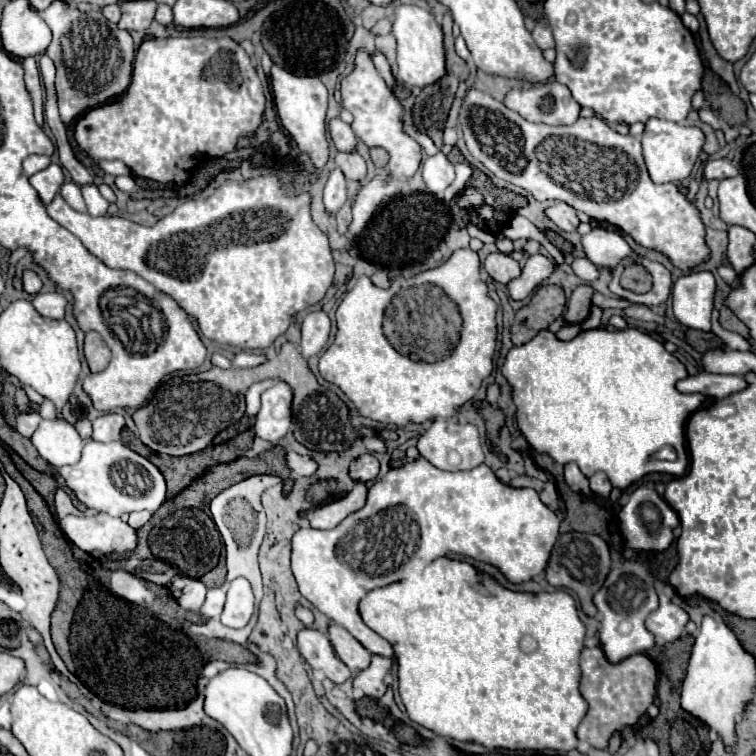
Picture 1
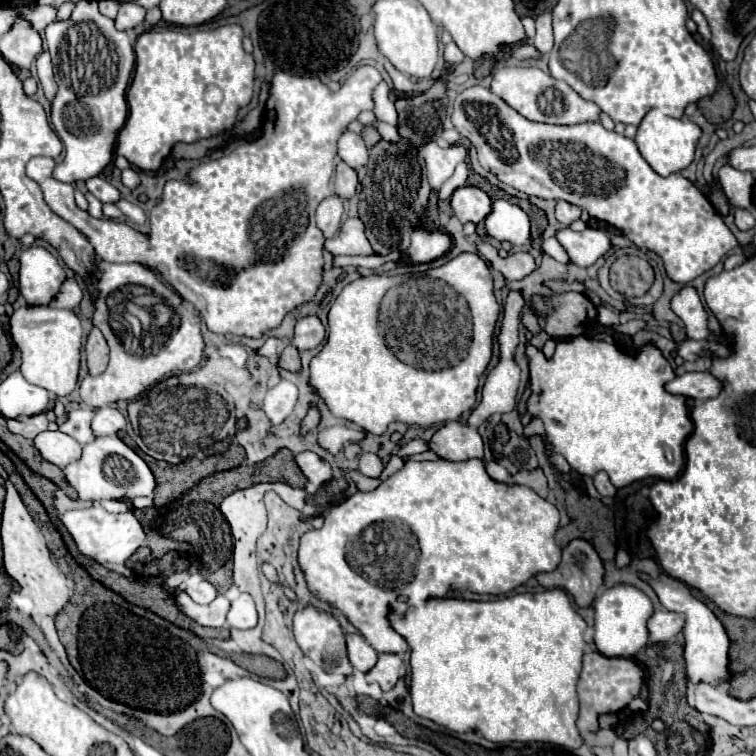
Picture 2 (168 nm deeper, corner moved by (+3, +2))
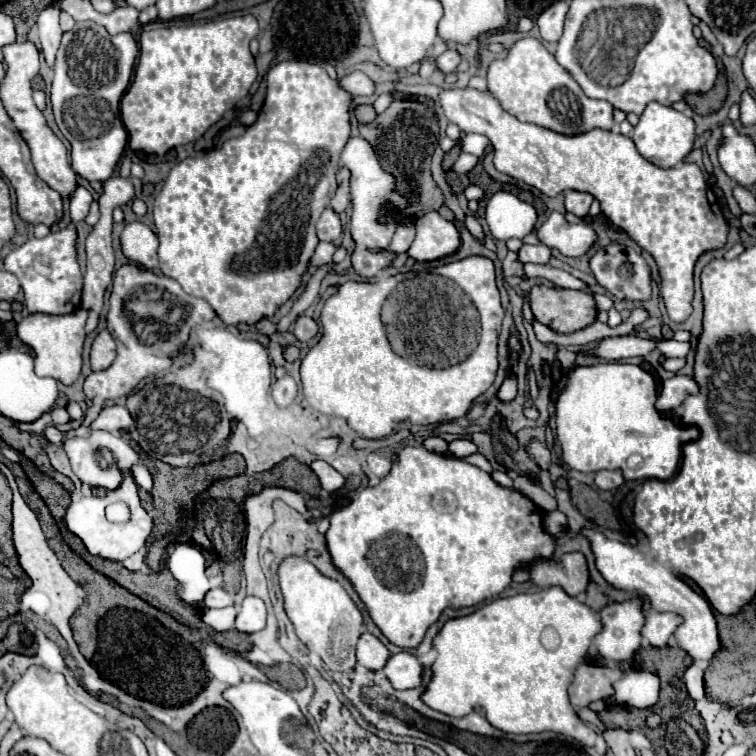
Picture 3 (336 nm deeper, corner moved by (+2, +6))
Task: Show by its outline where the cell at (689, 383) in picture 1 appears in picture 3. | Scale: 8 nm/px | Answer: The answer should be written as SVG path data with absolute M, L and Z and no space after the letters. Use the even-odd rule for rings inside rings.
M676 374L676 376L662 382L656 408L660 412L676 410L684 402L686 396L696 394L696 392L700 392L700 388L698 388L698 384L696 384L696 380L692 376L678 376Z

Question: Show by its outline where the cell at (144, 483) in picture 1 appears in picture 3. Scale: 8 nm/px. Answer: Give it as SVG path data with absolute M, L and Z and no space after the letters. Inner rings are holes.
M92 430L88 438L66 438L64 450L70 458L72 472L80 478L82 484L100 486L106 490L116 490L126 472L130 472L136 464L140 464L138 454L120 438L104 430Z

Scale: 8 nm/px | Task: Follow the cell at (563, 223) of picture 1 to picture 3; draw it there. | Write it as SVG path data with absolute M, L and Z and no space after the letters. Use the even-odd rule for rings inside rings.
M568 190L564 194L564 206L566 206L566 210L572 212L572 214L576 214L576 216L580 216L580 218L584 218L588 214L588 208L590 208L592 200L594 198L590 194L586 194L586 192Z

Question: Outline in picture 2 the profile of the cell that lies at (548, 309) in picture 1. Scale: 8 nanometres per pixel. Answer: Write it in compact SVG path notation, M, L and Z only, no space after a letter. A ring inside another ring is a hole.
M567 292L567 294L557 294L551 298L545 296L533 296L531 298L531 318L537 324L537 318L545 318L545 332L549 336L581 336L585 334L585 330L597 320L597 308L595 304L579 292Z

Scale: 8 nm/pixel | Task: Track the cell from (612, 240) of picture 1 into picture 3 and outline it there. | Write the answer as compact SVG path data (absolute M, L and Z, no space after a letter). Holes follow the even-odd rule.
M552 212L550 218L540 226L538 238L542 244L560 250L570 258L584 256L598 240L590 224L568 224L560 212Z

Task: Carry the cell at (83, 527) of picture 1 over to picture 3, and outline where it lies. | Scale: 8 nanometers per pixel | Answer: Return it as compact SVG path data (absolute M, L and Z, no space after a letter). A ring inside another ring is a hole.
M130 472L124 474L122 484L114 492L108 492L104 498L90 496L90 498L72 500L66 510L66 524L68 524L68 530L84 542L86 550L92 556L100 556L100 558L116 560L116 562L122 562L128 556L132 556L134 552L144 548L153 528L153 520L140 504L140 498L136 492L136 482ZM112 502L124 502L128 506L130 518L124 524L116 524L106 518L106 506L110 506Z

